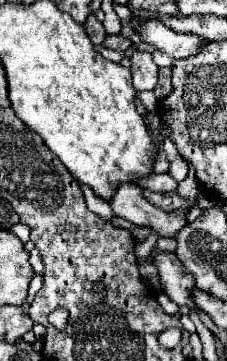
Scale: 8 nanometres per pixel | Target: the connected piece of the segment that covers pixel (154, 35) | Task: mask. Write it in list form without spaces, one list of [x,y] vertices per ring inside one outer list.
[[[131,19],[131,25],[143,37],[145,43],[155,45],[159,51],[171,55],[173,59],[185,59],[185,57],[197,55],[209,43],[207,39],[203,39],[199,35],[177,33],[153,19],[143,21],[143,23],[139,23],[139,19]]]

